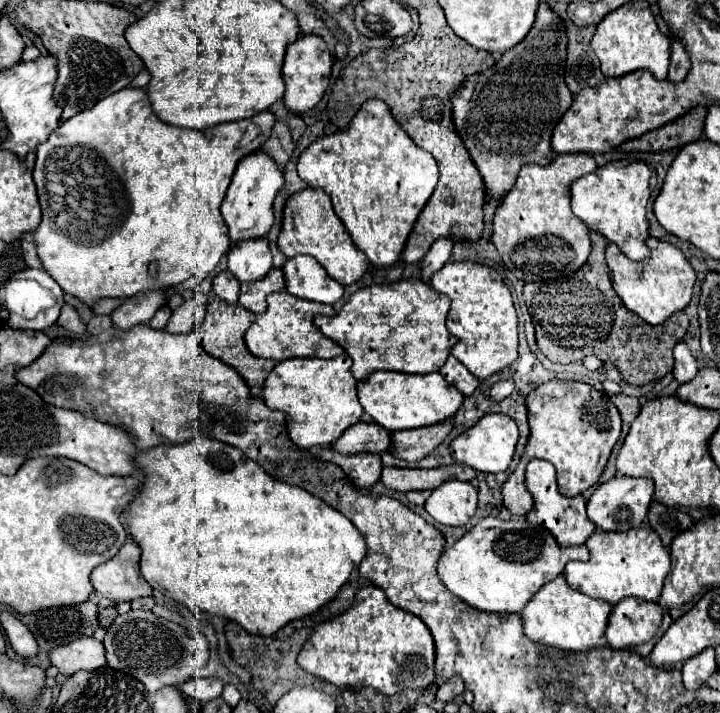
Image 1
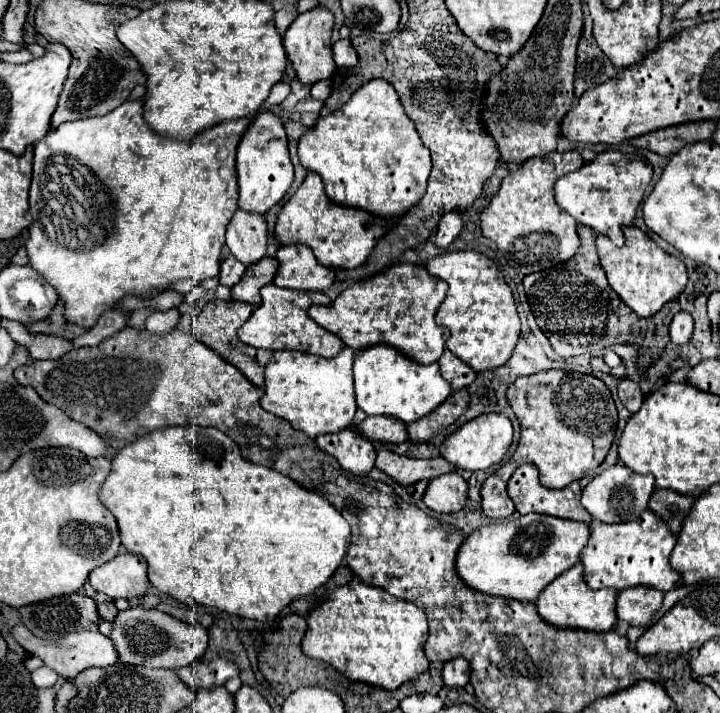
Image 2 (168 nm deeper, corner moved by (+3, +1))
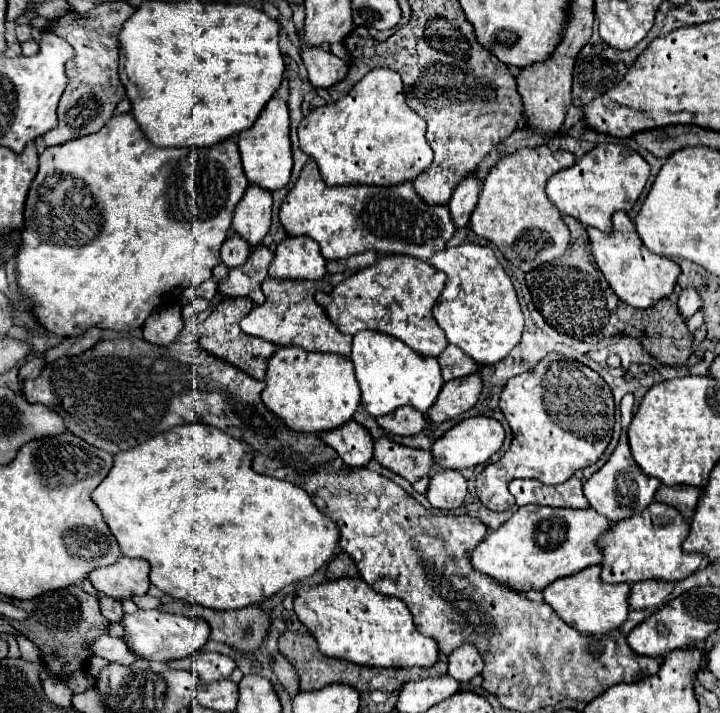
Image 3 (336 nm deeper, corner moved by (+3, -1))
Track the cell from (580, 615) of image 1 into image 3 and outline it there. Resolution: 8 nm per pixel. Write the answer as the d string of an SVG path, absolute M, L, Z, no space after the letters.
M600 565L586 567L582 573L574 573L574 577L562 577L562 581L554 581L544 589L544 599L548 605L568 623L570 627L578 629L580 633L610 633L612 629L622 627L628 617L628 593L630 585L610 585L600 579Z

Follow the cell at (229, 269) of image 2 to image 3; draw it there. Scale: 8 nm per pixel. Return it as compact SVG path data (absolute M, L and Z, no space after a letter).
M238 233L230 235L222 249L220 249L220 259L224 265L228 267L238 267L238 265L244 265L246 259L250 255L250 245L246 243L246 239L242 239Z

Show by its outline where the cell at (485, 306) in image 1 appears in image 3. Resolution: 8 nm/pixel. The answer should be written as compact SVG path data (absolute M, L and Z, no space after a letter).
M460 245L436 253L430 263L444 271L447 282L434 305L434 319L444 329L448 343L460 347L478 365L502 361L518 343L524 331L524 315L516 289L488 246Z

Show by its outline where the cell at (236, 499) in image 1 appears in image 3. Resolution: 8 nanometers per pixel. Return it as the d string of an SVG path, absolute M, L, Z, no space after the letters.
M186 423L186 425L180 425L180 427L166 431L162 435L150 437L130 451L122 451L118 455L114 455L114 465L112 465L110 473L106 475L106 479L94 489L92 501L102 511L112 535L116 537L116 541L120 545L122 555L148 559L148 563L152 565L150 581L160 591L168 593L174 599L194 601L194 603L200 603L204 607L218 609L218 611L242 609L248 605L258 605L258 603L266 601L268 597L272 597L274 593L278 593L280 589L284 589L286 585L310 577L316 569L320 569L332 557L332 553L338 545L338 537L340 537L338 527L326 515L322 515L318 511L318 507L312 503L312 499L308 497L308 493L302 487L296 487L288 481L278 481L274 477L264 477L264 475L256 473L252 469L252 461L254 461L254 453L246 443L240 443L238 439L234 439L234 437L226 435L224 431L210 427L206 423Z

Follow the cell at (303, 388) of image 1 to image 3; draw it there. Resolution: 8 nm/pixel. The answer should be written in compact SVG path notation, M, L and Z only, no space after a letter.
M278 347L268 361L262 401L290 429L318 433L334 429L352 419L360 405L360 389L352 361L334 353L310 353L302 347Z

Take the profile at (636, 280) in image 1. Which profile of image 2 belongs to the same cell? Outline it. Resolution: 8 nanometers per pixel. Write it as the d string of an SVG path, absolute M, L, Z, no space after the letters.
M624 227L624 237L624 247L616 247L606 235L598 235L596 245L600 263L606 271L610 287L618 293L618 297L640 317L652 317L668 301L676 301L678 295L684 291L688 283L686 265L678 257L668 255L664 249L660 249L652 241L652 237L638 227Z

